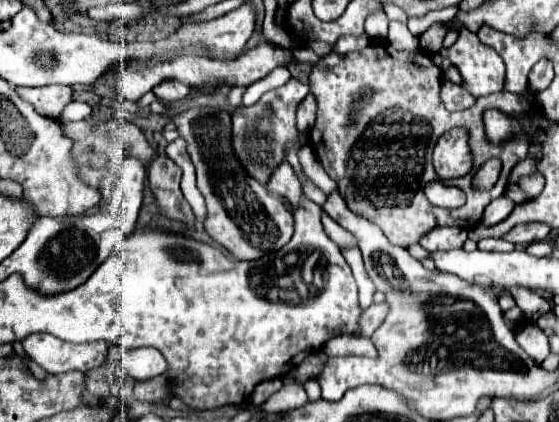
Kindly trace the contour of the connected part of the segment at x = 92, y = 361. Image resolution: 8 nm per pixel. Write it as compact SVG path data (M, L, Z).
M29 334L23 340L23 348L31 360L35 360L43 370L51 374L61 374L67 370L89 372L101 366L107 358L109 342L85 342L71 344L53 334Z

